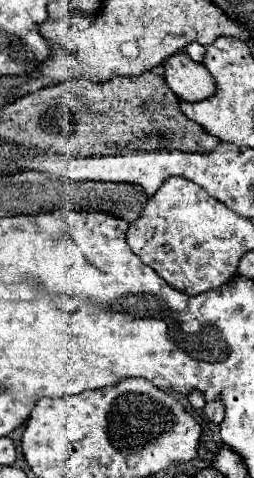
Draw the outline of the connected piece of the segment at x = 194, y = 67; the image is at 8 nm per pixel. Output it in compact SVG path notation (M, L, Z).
M178 52L164 62L164 78L170 90L184 102L200 102L216 92L216 80L208 68L190 60L186 52Z

